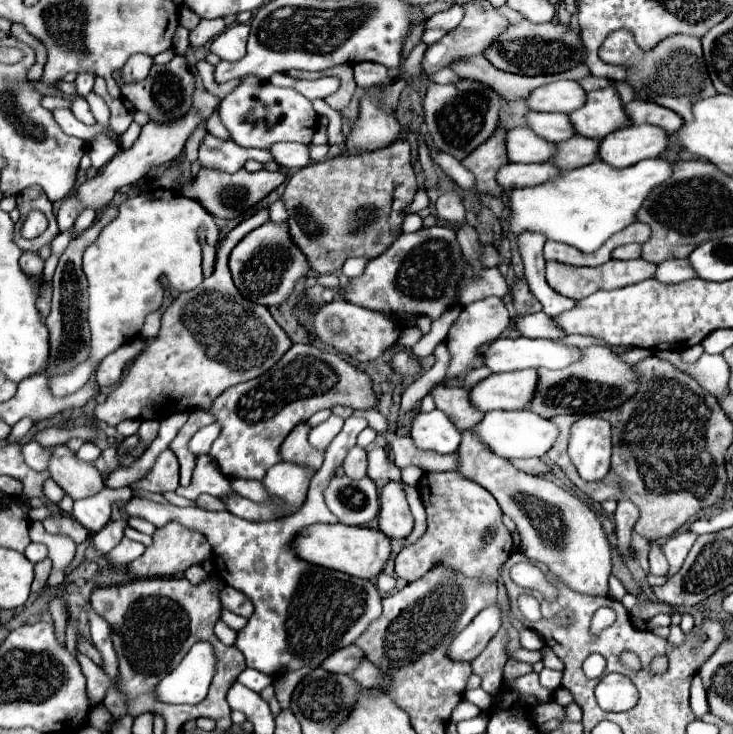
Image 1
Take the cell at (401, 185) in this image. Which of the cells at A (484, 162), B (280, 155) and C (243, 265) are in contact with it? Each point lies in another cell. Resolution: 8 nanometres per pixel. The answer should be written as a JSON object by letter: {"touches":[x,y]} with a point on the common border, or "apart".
{"A":"apart","B":{"touches":[302,168]},"C":{"touches":[298,248]}}

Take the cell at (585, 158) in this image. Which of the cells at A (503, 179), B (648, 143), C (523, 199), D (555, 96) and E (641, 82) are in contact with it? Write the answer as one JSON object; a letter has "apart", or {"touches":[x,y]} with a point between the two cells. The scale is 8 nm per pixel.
{"A":{"touches":[555,165]},"B":{"touches":[598,149]},"C":{"touches":[579,166]},"D":"apart","E":"apart"}

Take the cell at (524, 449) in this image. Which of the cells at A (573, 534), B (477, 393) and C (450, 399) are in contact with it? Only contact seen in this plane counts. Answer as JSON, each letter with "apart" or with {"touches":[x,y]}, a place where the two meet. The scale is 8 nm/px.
{"A":{"touches":[488,447]},"B":{"touches":[505,409]},"C":{"touches":[478,422]}}

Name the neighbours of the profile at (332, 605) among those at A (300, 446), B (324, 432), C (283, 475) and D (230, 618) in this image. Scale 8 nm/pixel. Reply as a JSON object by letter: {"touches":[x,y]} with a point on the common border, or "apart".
{"A":{"touches":[322,461]},"B":{"touches":[336,435]},"C":{"touches":[306,493]},"D":{"touches":[243,626]}}

